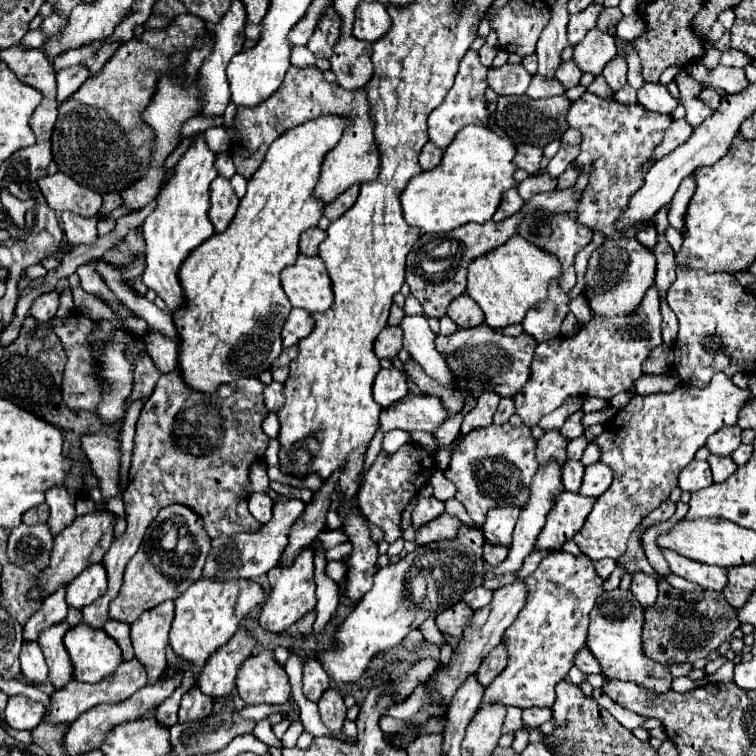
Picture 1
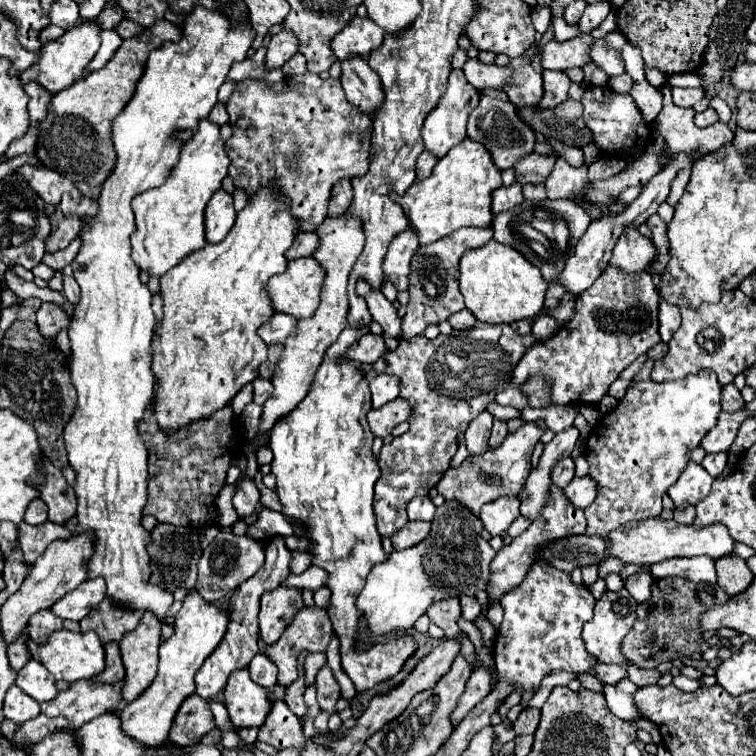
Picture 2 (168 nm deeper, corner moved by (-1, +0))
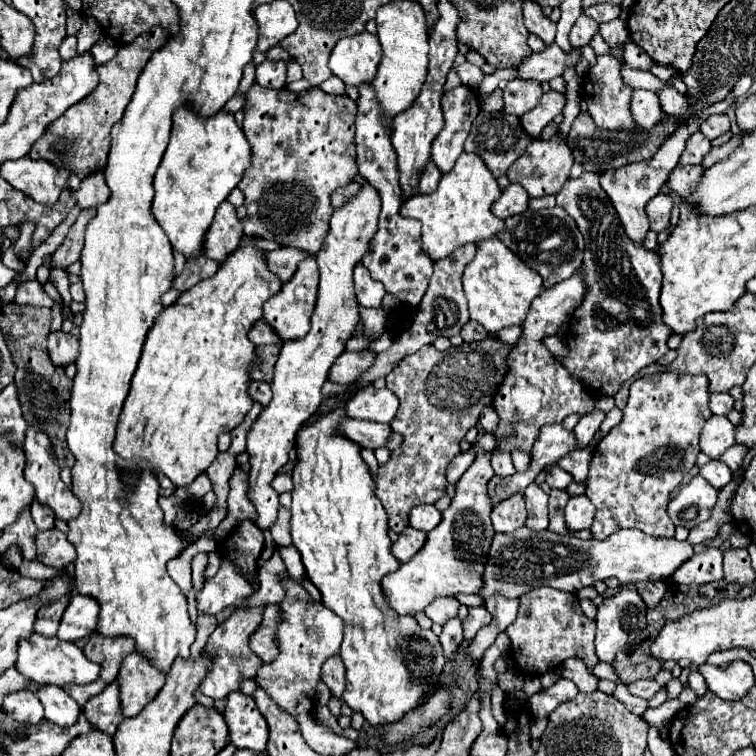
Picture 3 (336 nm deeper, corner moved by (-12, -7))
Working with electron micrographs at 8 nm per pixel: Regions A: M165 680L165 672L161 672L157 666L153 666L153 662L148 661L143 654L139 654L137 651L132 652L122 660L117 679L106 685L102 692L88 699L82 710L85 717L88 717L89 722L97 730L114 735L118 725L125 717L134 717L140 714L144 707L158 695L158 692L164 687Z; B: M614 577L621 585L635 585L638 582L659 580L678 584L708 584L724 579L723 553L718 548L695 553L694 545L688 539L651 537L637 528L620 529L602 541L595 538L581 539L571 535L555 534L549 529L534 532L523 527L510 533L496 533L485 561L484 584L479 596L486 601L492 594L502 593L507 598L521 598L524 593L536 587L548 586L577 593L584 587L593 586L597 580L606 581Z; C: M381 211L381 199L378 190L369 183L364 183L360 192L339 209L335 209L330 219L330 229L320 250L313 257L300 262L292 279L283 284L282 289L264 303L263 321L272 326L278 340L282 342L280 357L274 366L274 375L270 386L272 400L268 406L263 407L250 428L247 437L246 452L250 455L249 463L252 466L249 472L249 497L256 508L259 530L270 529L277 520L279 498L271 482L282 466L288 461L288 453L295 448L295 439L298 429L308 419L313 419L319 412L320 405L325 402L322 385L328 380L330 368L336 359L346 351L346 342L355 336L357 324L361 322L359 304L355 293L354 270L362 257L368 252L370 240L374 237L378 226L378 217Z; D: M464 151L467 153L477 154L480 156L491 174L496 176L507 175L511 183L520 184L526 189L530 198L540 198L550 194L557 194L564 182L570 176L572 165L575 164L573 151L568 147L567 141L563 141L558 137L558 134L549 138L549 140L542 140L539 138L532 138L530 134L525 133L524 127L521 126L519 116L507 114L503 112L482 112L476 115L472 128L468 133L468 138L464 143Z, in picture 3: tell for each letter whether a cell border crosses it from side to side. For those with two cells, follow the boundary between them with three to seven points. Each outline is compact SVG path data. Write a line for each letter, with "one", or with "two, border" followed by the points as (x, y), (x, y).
A: two, border (117, 678), (120, 708), (125, 716)
B: two, border (694, 552), (691, 557), (674, 571), (668, 579), (669, 581)
C: two, border (313, 256), (318, 268), (318, 286), (310, 327), (303, 336), (282, 342)
D: two, border (533, 139), (509, 166), (507, 174)

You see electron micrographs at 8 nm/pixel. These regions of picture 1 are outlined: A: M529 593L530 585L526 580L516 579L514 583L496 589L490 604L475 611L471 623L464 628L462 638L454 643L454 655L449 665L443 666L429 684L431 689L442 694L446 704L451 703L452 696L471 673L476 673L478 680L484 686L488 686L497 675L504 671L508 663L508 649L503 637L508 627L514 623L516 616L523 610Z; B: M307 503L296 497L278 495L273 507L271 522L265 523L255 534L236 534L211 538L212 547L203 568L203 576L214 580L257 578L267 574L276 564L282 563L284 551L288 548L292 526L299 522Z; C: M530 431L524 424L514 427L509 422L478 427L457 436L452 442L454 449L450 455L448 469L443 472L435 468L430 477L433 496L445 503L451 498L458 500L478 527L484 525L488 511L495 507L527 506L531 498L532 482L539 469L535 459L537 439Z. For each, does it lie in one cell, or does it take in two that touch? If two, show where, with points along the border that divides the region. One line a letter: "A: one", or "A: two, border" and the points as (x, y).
A: two, border (502, 639), (483, 658), (477, 672)
B: one
C: two, border (443, 472), (455, 486), (455, 497)

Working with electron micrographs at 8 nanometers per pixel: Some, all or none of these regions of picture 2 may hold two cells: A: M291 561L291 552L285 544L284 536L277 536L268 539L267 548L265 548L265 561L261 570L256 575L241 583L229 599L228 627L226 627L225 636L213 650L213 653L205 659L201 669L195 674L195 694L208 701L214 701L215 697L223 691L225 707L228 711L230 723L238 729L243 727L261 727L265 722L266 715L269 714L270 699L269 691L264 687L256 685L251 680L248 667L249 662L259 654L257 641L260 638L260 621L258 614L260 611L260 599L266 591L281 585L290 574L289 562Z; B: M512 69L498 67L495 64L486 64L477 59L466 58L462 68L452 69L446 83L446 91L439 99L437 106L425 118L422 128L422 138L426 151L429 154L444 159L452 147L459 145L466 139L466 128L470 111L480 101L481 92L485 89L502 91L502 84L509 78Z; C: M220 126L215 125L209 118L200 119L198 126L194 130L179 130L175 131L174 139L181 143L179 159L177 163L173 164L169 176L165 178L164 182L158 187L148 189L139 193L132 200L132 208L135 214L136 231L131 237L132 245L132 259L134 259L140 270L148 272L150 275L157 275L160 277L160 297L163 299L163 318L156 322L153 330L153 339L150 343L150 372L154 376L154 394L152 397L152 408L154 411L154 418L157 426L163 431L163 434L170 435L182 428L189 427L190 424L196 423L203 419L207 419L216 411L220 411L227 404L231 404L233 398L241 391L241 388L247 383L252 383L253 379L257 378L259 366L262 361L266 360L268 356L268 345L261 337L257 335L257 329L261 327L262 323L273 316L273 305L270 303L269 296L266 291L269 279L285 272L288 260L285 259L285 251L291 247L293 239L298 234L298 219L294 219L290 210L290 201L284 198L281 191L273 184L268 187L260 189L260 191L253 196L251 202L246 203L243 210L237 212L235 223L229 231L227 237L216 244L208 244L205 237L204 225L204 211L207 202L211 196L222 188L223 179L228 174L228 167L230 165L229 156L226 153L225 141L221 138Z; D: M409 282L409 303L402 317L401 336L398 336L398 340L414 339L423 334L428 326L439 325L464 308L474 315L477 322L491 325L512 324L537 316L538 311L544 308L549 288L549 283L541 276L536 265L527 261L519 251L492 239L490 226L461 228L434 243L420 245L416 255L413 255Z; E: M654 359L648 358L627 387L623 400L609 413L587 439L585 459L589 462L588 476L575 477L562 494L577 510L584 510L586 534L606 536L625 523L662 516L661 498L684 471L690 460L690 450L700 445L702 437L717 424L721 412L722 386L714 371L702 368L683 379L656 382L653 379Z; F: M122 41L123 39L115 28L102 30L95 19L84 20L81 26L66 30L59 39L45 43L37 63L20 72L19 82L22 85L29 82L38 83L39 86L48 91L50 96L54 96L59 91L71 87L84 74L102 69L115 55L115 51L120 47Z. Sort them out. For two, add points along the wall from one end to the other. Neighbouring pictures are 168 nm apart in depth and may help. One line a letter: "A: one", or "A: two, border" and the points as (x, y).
A: two, border (245, 668), (235, 670), (226, 680), (223, 690)
B: two, border (462, 68), (464, 76), (480, 92)
C: two, border (207, 244), (189, 254), (160, 277)
D: two, border (491, 237), (481, 246), (468, 248), (458, 258), (457, 285), (465, 307)
E: two, border (587, 476), (593, 481), (596, 487), (596, 494), (592, 502), (583, 509)
F: two, border (102, 30), (99, 34), (99, 46), (88, 62), (83, 71), (84, 73)

